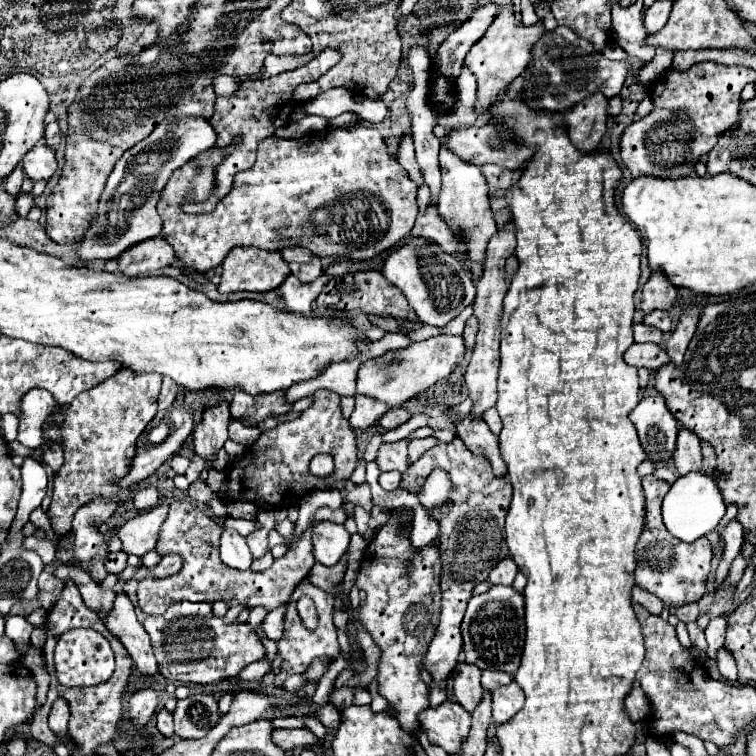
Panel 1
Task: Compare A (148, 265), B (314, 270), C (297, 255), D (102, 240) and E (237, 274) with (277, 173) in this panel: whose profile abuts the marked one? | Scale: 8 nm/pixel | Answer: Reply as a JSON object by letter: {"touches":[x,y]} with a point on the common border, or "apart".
{"A":{"touches":[171,246]},"B":{"touches":[319,257]},"C":{"touches":[298,246]},"D":{"touches":[166,184]},"E":{"touches":[247,245]}}

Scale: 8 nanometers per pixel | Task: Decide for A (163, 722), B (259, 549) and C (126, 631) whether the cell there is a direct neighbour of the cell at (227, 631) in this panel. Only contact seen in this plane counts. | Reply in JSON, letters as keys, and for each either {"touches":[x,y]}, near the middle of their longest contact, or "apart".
{"A":"apart","B":"apart","C":{"touches":[149,640]}}

